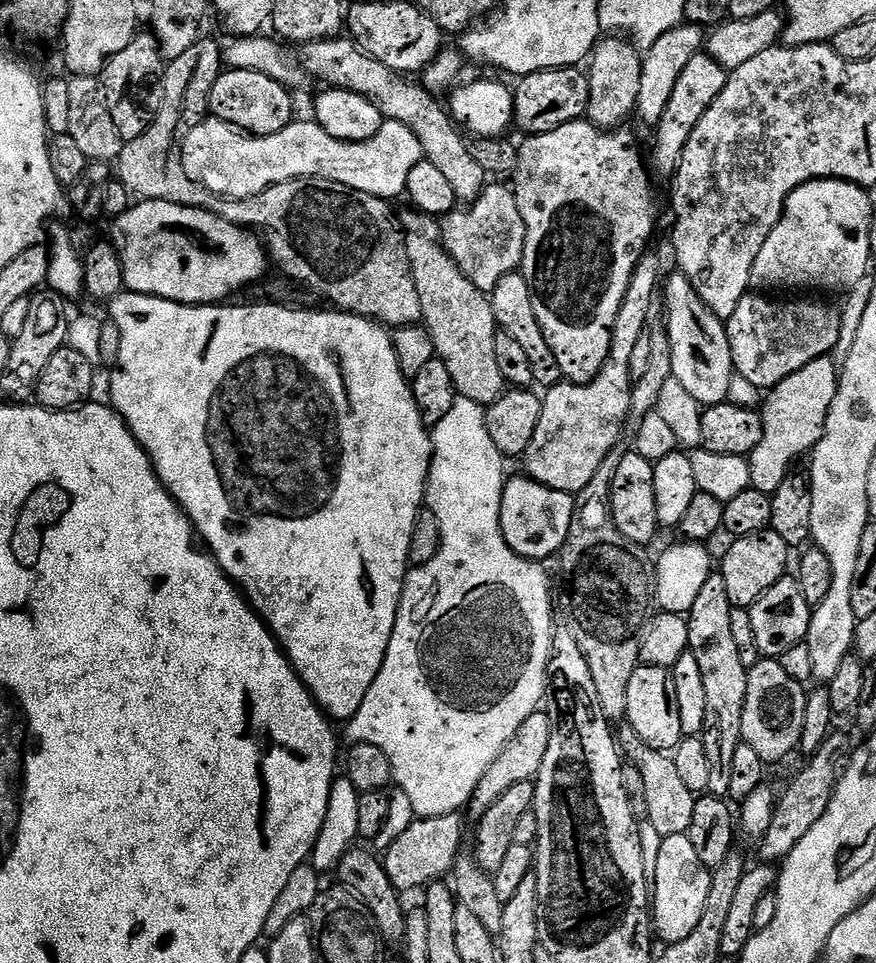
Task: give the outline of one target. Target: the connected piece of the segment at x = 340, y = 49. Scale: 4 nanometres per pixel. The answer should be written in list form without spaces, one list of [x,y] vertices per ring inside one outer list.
[[[348,38],[334,40],[316,40],[313,44],[305,44],[299,49],[299,67],[303,68],[309,77],[321,80],[329,89],[340,88],[343,92],[353,92],[367,98],[371,104],[379,108],[385,120],[402,122],[406,127],[412,128],[414,134],[420,139],[424,160],[438,166],[438,171],[454,190],[457,201],[471,202],[480,196],[485,187],[486,173],[481,164],[467,162],[463,164],[458,157],[465,155],[464,140],[461,129],[454,123],[453,118],[436,103],[433,95],[423,87],[411,84],[411,79],[405,78],[401,73],[387,68],[373,56],[369,56],[359,44]]]

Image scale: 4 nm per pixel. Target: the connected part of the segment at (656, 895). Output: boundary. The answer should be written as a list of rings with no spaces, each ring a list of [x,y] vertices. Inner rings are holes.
[[[674,834],[660,840],[660,849],[654,854],[656,860],[656,876],[654,872],[654,891],[650,896],[650,908],[654,913],[654,932],[664,939],[665,945],[682,942],[682,938],[690,938],[694,934],[694,926],[706,909],[696,904],[696,864],[698,850],[685,834]]]

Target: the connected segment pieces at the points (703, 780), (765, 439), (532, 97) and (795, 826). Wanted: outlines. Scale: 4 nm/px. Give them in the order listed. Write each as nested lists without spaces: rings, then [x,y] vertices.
[[[709,575],[704,581],[702,590],[698,590],[698,598],[694,598],[692,611],[686,616],[688,651],[692,652],[695,661],[698,662],[701,674],[706,674],[706,678],[702,678],[703,689],[706,692],[702,739],[699,735],[685,736],[675,745],[671,753],[674,766],[678,766],[682,783],[691,792],[697,794],[709,792],[721,798],[729,795],[734,752],[742,743],[740,739],[742,706],[746,702],[748,681],[748,669],[744,667],[742,658],[738,654],[738,645],[734,642],[734,630],[730,630],[733,607],[734,600],[728,595],[723,575]]]
[[[831,355],[819,356],[767,393],[762,404],[764,413],[758,416],[758,439],[751,445],[752,456],[747,457],[753,489],[767,494],[776,492],[793,471],[792,463],[799,456],[807,457],[822,438],[838,379],[838,364],[832,359]]]
[[[579,67],[532,73],[518,84],[514,88],[512,118],[515,127],[520,127],[528,136],[558,130],[558,126],[579,120],[588,111],[588,77]]]
[[[831,733],[823,746],[805,763],[807,765],[797,774],[786,790],[781,791],[770,828],[759,841],[758,854],[760,857],[758,858],[761,863],[774,864],[783,861],[792,852],[794,846],[809,833],[810,827],[814,826],[818,818],[825,813],[838,779],[843,761],[842,754],[849,751],[847,748],[848,742],[844,735]]]

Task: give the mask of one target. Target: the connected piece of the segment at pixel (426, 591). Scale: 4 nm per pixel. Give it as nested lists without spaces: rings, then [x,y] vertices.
[[[458,396],[450,414],[446,414],[446,418],[442,418],[442,422],[438,422],[431,429],[432,468],[428,472],[426,506],[438,516],[438,522],[441,524],[441,546],[430,562],[409,571],[404,582],[400,609],[396,615],[394,634],[390,638],[390,646],[382,670],[378,674],[378,678],[374,678],[362,706],[347,725],[353,741],[378,746],[378,750],[382,750],[382,754],[386,754],[386,758],[390,758],[395,787],[406,794],[410,806],[420,818],[450,816],[459,813],[461,811],[459,808],[473,799],[482,776],[490,770],[490,766],[496,760],[505,755],[504,747],[515,741],[519,728],[545,703],[545,692],[548,688],[547,666],[548,661],[552,658],[554,647],[552,596],[548,593],[548,576],[544,573],[545,565],[543,563],[516,555],[502,534],[500,507],[502,506],[504,478],[501,478],[500,466],[507,464],[508,460],[507,457],[500,455],[498,446],[494,445],[494,438],[490,437],[489,428],[486,426],[486,416],[487,411],[483,405]]]

